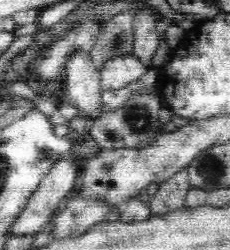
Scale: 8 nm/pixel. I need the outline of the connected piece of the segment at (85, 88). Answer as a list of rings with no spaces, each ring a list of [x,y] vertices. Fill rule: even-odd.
[[[71,50],[65,57],[63,98],[74,105],[82,116],[96,117],[100,113],[96,109],[100,72],[90,52]]]

